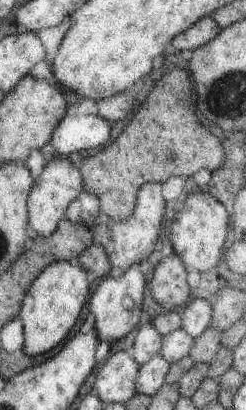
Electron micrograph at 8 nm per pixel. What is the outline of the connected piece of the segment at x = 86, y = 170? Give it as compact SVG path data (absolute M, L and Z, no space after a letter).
M171 63L159 79L154 81L147 99L133 109L133 115L125 128L111 141L103 146L96 155L85 157L79 163L79 171L83 177L82 190L93 193L98 199L99 211L112 220L127 219L133 211L135 195L139 187L146 183L162 183L173 176L189 177L200 169L215 171L221 167L224 158L220 140L217 141L195 117L194 94L191 82L183 69L174 67Z

